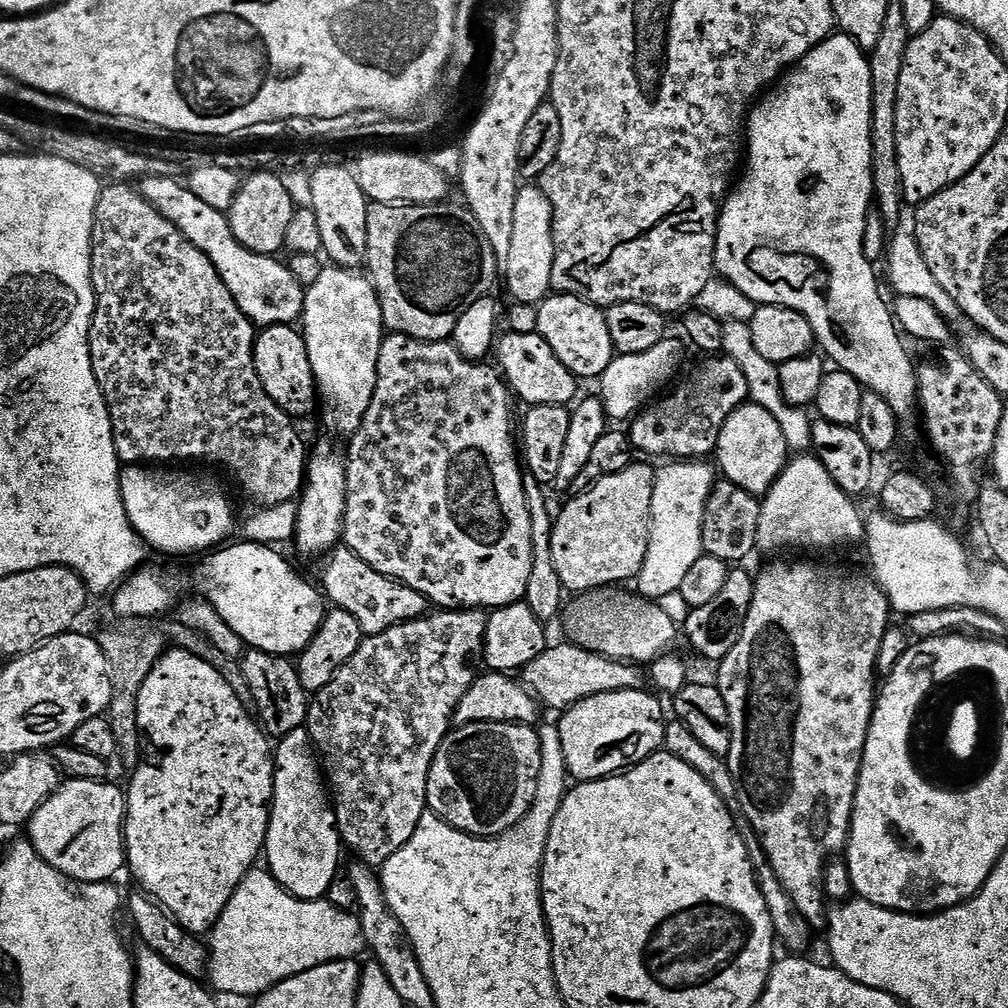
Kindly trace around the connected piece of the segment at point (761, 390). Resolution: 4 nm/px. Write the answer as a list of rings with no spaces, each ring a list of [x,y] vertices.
[[[729,321],[723,332],[723,353],[729,360],[737,362],[746,377],[749,401],[762,406],[773,414],[775,420],[782,426],[783,437],[787,440],[789,451],[804,454],[812,449],[813,419],[808,418],[805,409],[790,407],[784,402],[781,394],[781,378],[779,367],[763,358],[754,347],[753,335],[750,334],[749,323]]]

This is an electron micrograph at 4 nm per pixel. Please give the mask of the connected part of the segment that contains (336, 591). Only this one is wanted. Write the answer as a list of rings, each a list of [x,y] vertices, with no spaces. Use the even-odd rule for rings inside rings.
[[[346,546],[333,548],[327,553],[325,560],[328,561],[320,572],[321,581],[319,580],[323,595],[335,607],[354,614],[365,637],[382,634],[394,626],[406,623],[407,620],[418,620],[429,611],[430,602],[425,596],[418,594],[418,590],[378,574],[378,570],[362,562],[362,558],[358,558],[358,554],[354,554]]]

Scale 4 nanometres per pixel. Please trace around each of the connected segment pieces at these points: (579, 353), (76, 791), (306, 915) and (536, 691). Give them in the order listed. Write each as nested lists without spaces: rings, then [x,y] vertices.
[[[552,294],[540,301],[538,305],[538,326],[536,331],[540,337],[558,354],[558,358],[567,366],[581,381],[595,381],[601,377],[603,372],[610,366],[614,357],[612,339],[610,338],[610,326],[606,326],[604,317],[605,309],[591,304],[589,300],[583,300],[577,296],[565,296],[563,294]]]
[[[65,779],[49,800],[42,802],[26,825],[27,839],[54,870],[82,884],[107,884],[126,868],[124,813],[126,796],[102,780]]]
[[[253,870],[245,876],[212,925],[208,938],[206,948],[210,955],[206,960],[206,976],[212,979],[211,987],[217,993],[229,992],[232,996],[252,996],[251,998],[259,997],[291,976],[314,970],[314,966],[322,966],[331,960],[359,957],[359,952],[363,953],[366,948],[359,915],[336,908],[327,898],[299,900],[290,895],[267,870]]]
[[[561,642],[545,647],[534,662],[530,662],[522,669],[522,680],[529,692],[536,697],[541,705],[548,708],[567,710],[591,696],[610,694],[611,692],[631,692],[640,690],[646,684],[646,672],[643,667],[626,664],[623,660],[611,660],[579,648],[577,644]]]

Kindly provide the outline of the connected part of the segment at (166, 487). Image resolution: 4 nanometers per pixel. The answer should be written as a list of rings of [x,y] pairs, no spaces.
[[[128,466],[121,471],[120,497],[128,520],[149,549],[207,553],[229,539],[227,536],[236,524],[232,504],[210,477],[179,472],[176,468],[179,467]]]

